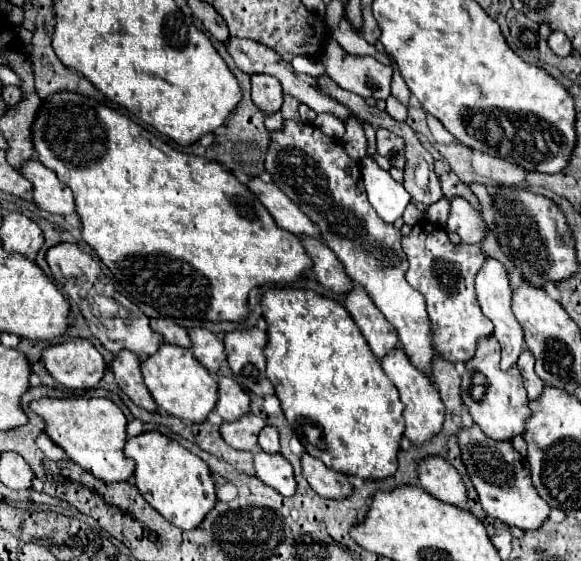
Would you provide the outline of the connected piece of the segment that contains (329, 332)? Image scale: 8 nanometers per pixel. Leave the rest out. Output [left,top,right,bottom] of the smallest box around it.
[261,289,405,481]

